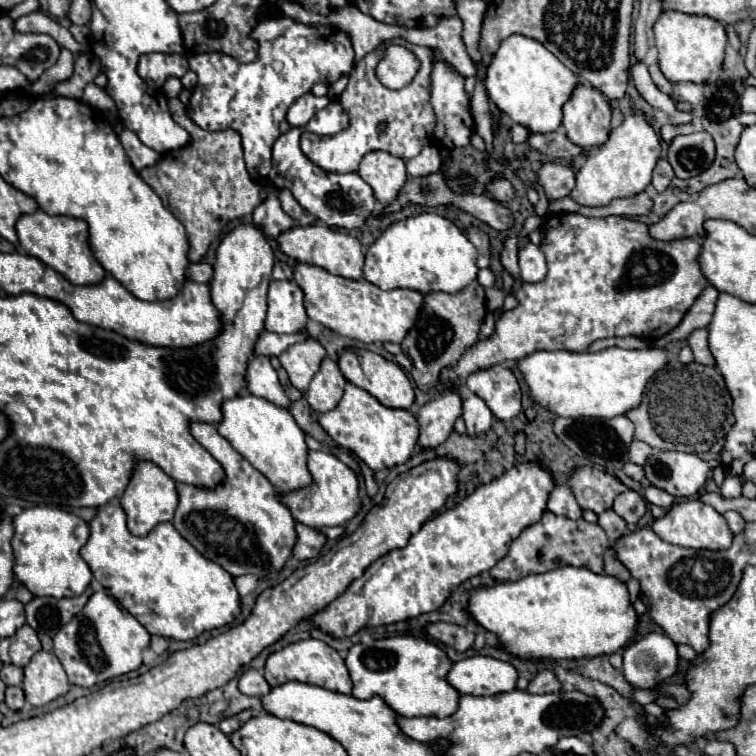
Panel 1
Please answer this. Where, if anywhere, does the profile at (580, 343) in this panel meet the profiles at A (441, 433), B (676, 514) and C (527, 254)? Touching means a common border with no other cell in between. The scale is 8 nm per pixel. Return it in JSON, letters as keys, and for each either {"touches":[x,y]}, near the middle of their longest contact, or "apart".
{"A":{"touches":[452,386]},"B":"apart","C":{"touches":[547,269]}}

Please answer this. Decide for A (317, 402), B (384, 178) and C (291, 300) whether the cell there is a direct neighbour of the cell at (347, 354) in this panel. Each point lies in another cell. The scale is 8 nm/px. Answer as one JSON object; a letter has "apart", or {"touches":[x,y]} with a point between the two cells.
{"A":{"touches":[341,371]},"B":"apart","C":"apart"}

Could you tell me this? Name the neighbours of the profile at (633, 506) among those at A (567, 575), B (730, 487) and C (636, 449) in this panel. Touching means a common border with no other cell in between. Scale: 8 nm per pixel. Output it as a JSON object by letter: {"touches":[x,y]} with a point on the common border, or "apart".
{"A":"apart","B":"apart","C":"apart"}

